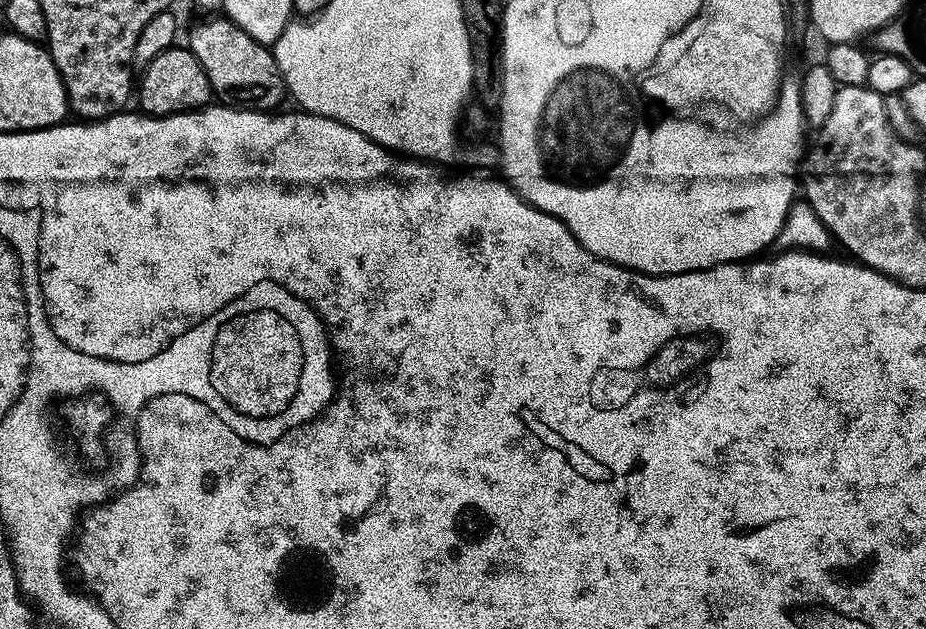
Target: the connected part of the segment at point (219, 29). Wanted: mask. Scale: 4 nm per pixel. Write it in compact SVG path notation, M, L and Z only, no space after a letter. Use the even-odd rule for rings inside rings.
M204 18L200 21L201 24L193 26L186 47L195 54L198 62L202 62L202 70L206 70L206 78L210 78L213 93L232 106L249 110L279 109L286 89L273 49L267 44L254 42L246 30L227 18Z

